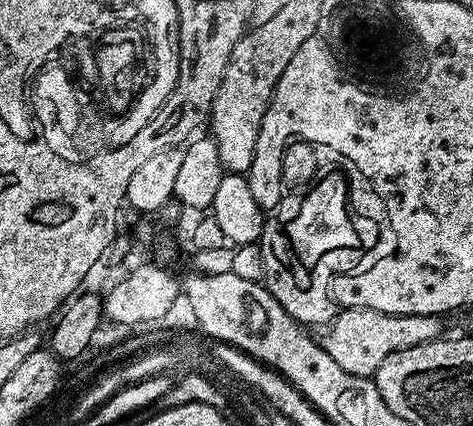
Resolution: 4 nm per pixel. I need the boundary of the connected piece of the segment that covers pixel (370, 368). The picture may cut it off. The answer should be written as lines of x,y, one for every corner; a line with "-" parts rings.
347,309
333,314
325,330
326,338
321,338
322,348
348,371
348,375
373,378
380,363
396,351
416,347
420,343
439,340
442,333
443,318
438,315
400,315
371,309

